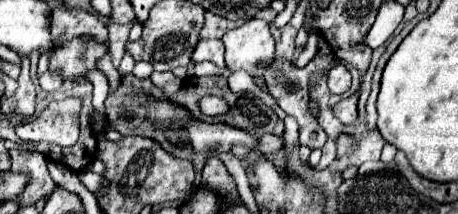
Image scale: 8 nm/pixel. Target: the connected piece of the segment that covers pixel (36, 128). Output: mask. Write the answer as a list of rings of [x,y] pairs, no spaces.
[[[70,97],[52,101],[36,119],[16,125],[16,135],[22,141],[46,141],[60,147],[72,147],[80,133],[78,111],[80,105],[70,105]]]

